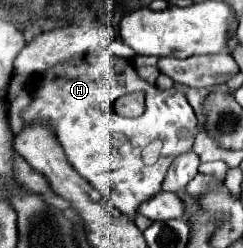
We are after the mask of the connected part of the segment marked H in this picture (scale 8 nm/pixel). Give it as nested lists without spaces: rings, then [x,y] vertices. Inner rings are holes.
[[[107,51],[77,55],[51,71],[35,75],[29,83],[29,95],[31,103],[21,111],[23,123],[49,123],[71,167],[125,215],[135,215],[139,203],[161,191],[173,159],[191,151],[199,131],[199,121],[183,91],[149,85],[139,77],[129,59],[109,55]],[[137,89],[147,95],[145,113],[137,119],[119,117],[111,109],[113,103]]]

